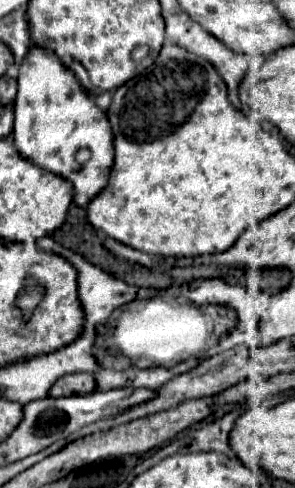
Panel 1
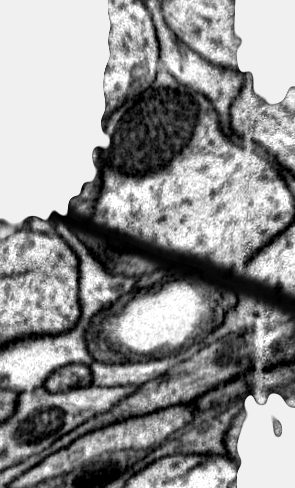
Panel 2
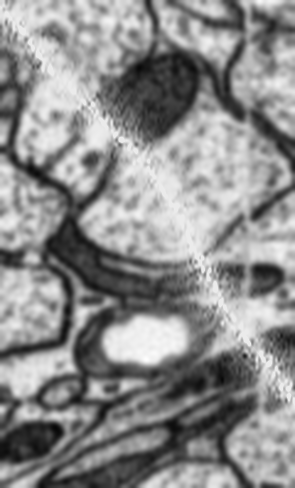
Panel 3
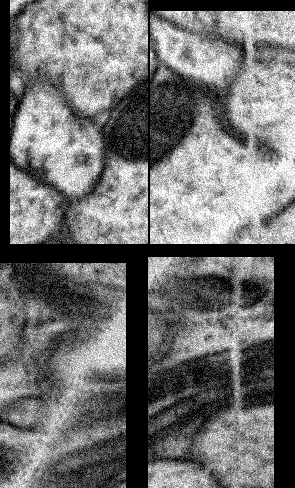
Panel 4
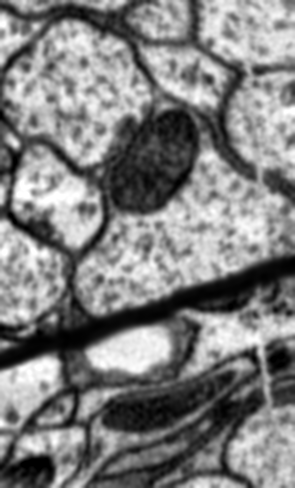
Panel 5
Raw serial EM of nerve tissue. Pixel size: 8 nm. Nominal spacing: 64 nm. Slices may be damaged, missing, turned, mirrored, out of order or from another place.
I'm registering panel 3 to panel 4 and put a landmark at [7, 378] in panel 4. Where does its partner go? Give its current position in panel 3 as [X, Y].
[39, 358]

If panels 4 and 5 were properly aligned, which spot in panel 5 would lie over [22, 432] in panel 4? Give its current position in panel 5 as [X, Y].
[64, 431]

